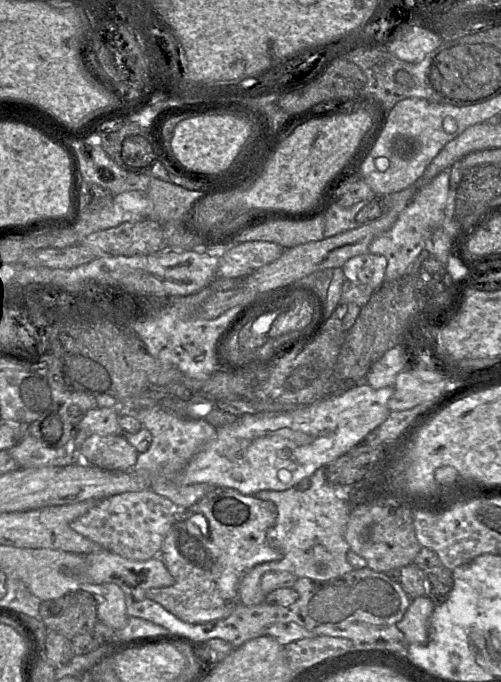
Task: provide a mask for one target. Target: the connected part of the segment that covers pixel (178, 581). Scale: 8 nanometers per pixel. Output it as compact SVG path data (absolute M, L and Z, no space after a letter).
M233 487L214 488L185 509L170 528L158 556L174 578L174 584L150 589L147 597L193 621L208 622L228 616L232 605L238 602L239 583L244 574L258 564L282 558L281 552L267 543L267 533L274 526L276 516L276 506L257 498L255 494L245 494Z

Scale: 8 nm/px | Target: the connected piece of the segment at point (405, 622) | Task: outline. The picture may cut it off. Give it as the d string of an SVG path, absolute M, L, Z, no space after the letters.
M428 596L411 599L410 605L396 628L403 634L403 641L409 644L424 643L429 635L429 620L437 602Z

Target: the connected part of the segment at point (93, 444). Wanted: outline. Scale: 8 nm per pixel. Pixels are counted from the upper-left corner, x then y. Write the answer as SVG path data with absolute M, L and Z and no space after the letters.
M122 434L89 436L81 446L82 461L108 470L131 470L139 452Z

